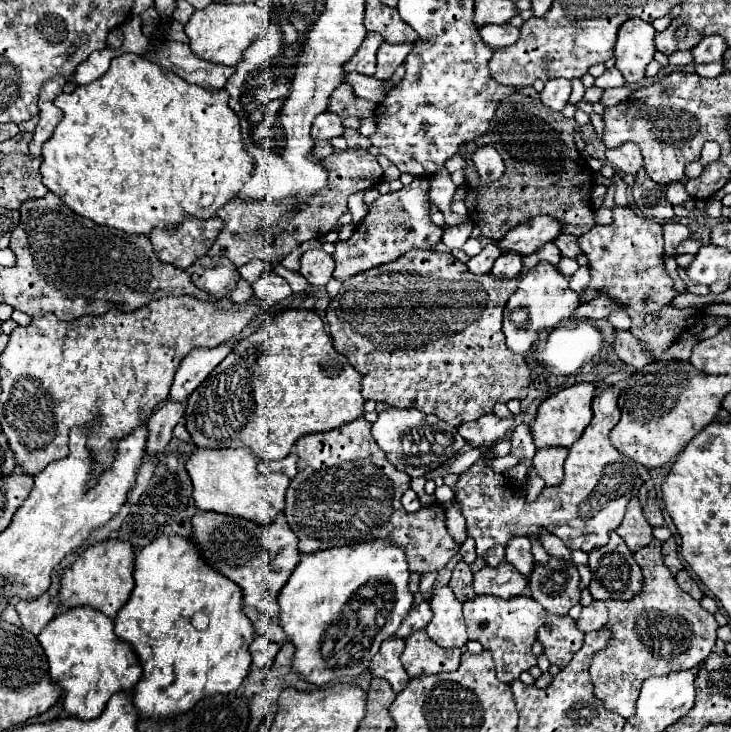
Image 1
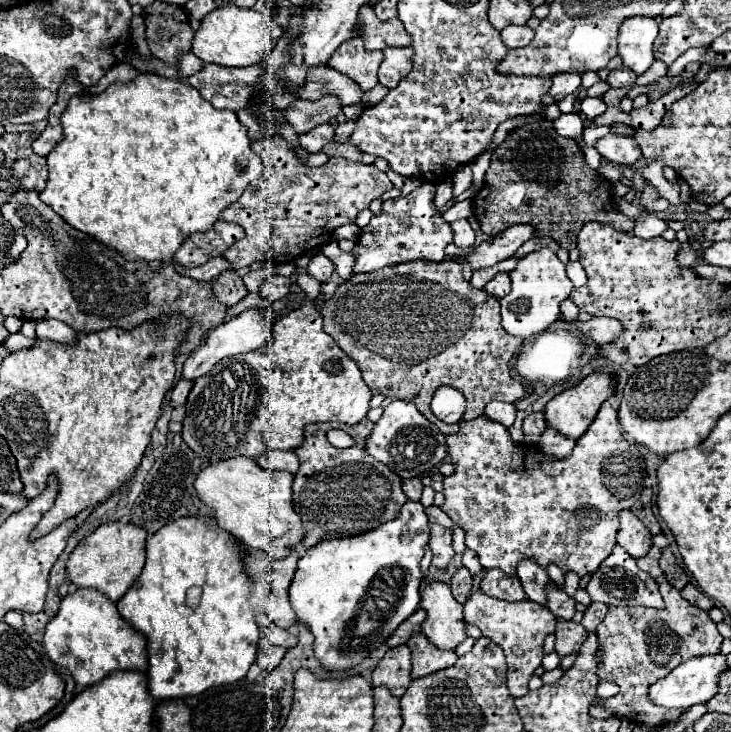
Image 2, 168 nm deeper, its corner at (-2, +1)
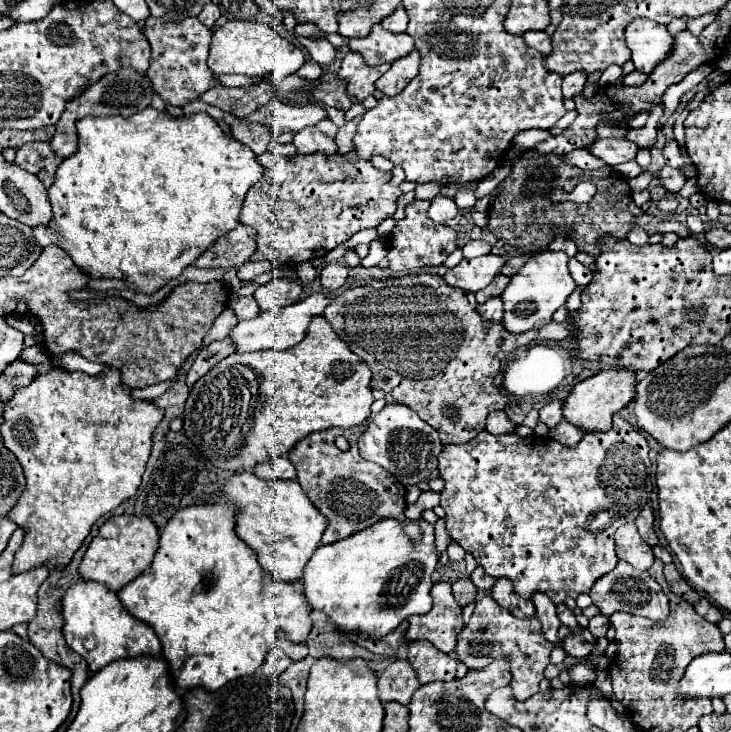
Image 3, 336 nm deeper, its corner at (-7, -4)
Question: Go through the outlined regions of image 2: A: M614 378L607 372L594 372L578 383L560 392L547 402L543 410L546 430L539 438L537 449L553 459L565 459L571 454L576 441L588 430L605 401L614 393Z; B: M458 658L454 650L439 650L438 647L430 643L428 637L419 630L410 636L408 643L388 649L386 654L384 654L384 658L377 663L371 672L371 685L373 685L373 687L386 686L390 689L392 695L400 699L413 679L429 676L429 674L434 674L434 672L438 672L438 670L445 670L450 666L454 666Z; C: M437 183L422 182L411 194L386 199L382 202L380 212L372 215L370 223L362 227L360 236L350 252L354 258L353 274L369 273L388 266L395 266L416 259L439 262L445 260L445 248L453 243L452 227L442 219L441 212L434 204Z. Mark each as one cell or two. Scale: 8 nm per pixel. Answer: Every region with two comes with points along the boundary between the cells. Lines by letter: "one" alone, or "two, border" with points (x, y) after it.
A: two, border (546, 427), (548, 426), (562, 436), (570, 437), (575, 441)
B: two, border (407, 643), (406, 645), (410, 650), (410, 675), (413, 678)
C: one

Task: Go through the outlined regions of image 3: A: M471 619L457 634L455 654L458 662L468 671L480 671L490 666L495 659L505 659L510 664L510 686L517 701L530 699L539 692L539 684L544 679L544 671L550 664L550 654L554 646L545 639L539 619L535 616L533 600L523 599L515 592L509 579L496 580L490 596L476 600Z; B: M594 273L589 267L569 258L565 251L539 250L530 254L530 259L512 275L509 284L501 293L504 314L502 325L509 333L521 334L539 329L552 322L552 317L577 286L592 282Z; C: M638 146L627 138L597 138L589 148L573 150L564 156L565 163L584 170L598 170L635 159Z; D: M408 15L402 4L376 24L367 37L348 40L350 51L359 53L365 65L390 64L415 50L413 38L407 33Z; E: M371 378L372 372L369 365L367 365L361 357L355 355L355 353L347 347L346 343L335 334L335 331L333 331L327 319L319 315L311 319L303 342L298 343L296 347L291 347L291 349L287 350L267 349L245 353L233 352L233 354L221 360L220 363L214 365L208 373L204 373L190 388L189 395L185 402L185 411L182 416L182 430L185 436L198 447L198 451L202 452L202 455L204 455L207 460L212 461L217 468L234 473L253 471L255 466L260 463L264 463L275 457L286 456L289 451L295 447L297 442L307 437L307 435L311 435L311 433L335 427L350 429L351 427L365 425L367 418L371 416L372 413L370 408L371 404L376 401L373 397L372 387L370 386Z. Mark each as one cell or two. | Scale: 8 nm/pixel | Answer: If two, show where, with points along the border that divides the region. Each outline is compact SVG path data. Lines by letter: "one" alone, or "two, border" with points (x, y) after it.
A: two, border (489, 596), (515, 616), (521, 618), (534, 616)
B: two, border (569, 258), (567, 261), (568, 269), (577, 285)
C: two, border (585, 151), (597, 157), (606, 165)
D: two, border (379, 25), (392, 32), (405, 32)
E: one

